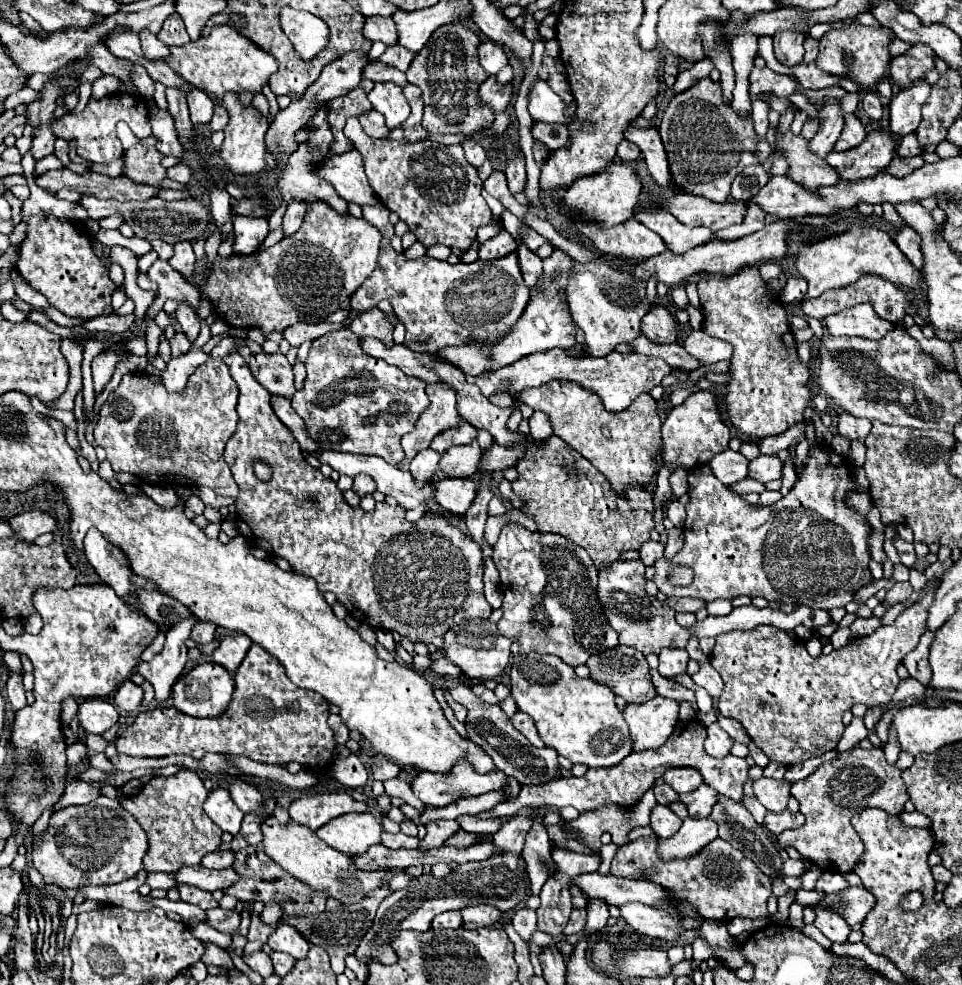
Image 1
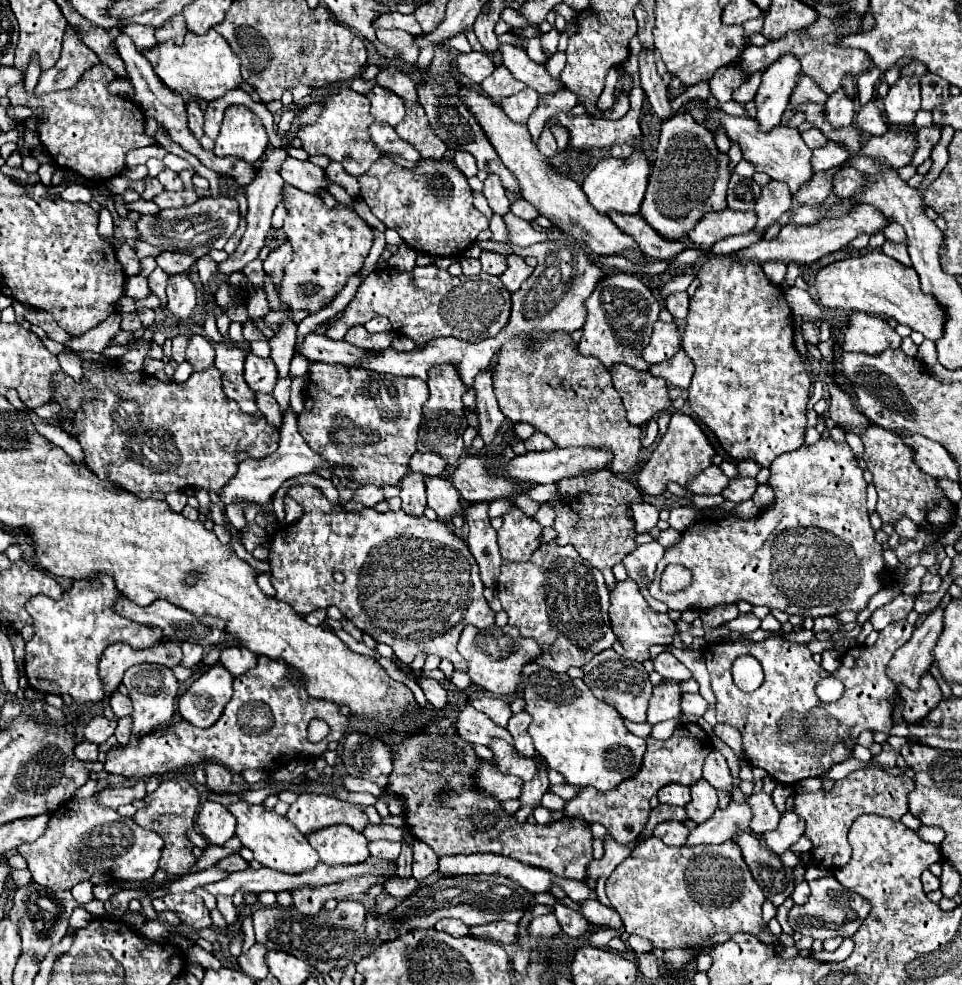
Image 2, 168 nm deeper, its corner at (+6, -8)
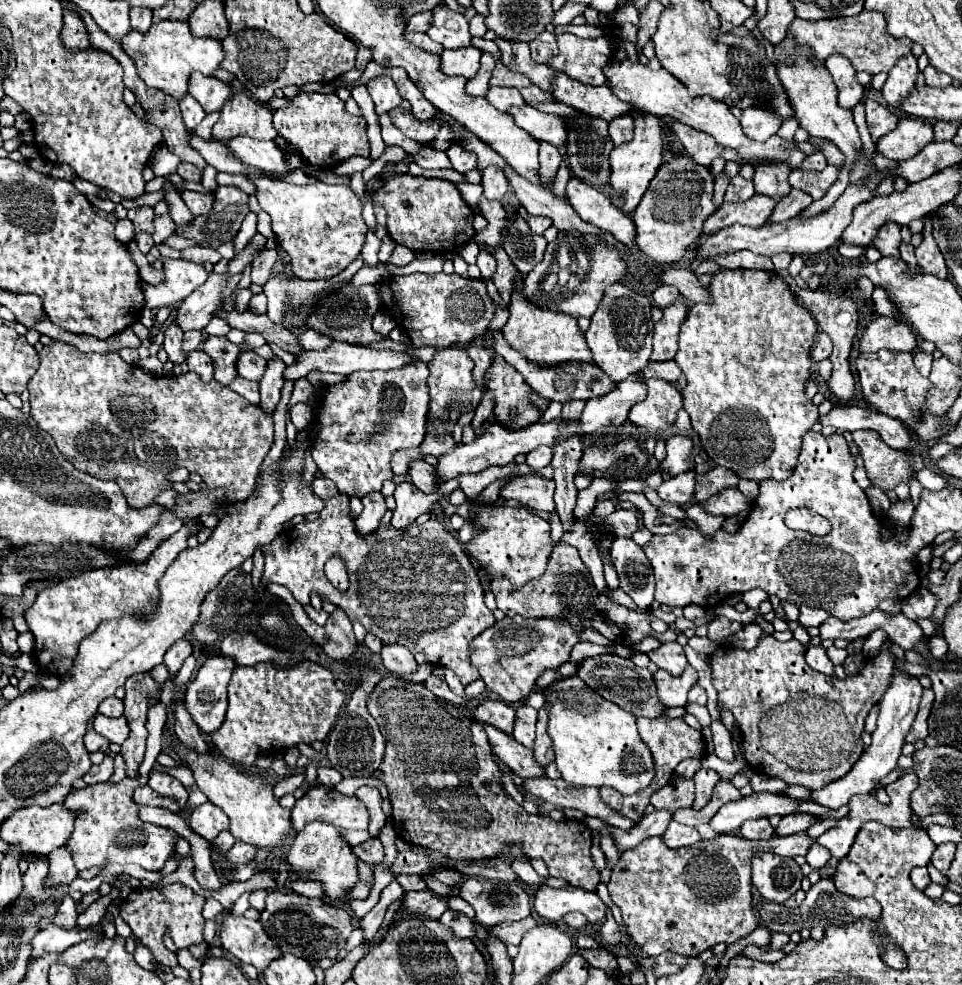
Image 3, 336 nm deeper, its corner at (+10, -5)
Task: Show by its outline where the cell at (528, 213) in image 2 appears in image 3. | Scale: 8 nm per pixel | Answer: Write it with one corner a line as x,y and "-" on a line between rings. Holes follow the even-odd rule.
519,207
519,215
523,215
523,219
529,223
531,231
537,233
537,235
543,235
549,227
551,227
551,221
547,217
535,217
535,215
529,215
523,207

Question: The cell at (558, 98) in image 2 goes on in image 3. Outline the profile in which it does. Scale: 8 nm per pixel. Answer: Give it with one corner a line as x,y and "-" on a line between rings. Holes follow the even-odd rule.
531,85
531,87
527,87
527,89
521,89
521,95
523,95
523,99
525,99
527,103
533,103
533,101
551,101
551,95
541,93
539,87
535,87
535,85

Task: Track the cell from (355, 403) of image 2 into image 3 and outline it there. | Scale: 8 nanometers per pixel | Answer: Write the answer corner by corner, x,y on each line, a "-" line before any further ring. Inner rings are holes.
421,361
409,363
401,369
391,371
357,371
349,375
349,381
341,385
331,385
327,391
327,419
321,421
319,435
315,439
311,457
319,471
329,477
337,489
349,497
363,497
373,491
381,491
385,479
395,475
389,471
389,459
397,449
419,447
425,437
427,409
429,409
429,389
427,389
429,367

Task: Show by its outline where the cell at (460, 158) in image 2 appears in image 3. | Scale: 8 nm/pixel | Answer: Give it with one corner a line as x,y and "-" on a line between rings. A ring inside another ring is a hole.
453,145
453,147
449,147
445,153
447,153
447,157
451,159
455,171
459,171
459,173
465,175
467,171
477,169
477,159
475,159
475,155
473,155
471,151
467,151
465,147

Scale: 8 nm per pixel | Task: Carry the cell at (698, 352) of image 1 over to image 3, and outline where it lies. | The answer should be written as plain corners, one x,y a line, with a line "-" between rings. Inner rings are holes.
665,361
665,363
649,363
645,369
643,369
643,375
649,379
649,377
657,377
657,379
665,379
669,383
677,381
679,375
681,375
681,369
677,367
675,361

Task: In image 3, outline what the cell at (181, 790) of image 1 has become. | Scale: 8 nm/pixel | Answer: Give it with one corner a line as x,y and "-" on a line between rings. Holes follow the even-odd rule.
153,769
153,771
149,773
149,783
147,783
147,785
149,785
151,789
155,789
159,795
167,795
167,797
177,799
179,805
185,807
189,795
187,795
185,787
183,787
175,777
171,777
171,775
167,775
167,773
159,771
159,769

